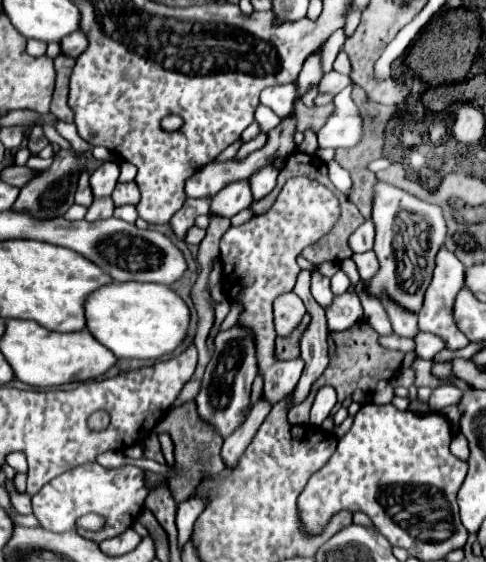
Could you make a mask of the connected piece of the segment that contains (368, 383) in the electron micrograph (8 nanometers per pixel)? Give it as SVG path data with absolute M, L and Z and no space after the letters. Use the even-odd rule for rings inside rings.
M366 321L356 323L356 327L350 327L348 331L340 331L340 333L330 331L328 333L328 349L330 349L330 363L324 371L324 377L320 377L316 381L316 385L312 387L312 393L308 395L308 399L304 403L290 409L288 423L308 425L308 411L310 411L314 395L318 393L320 387L332 385L338 391L338 401L344 401L356 389L362 389L364 393L372 393L380 379L388 379L388 377L392 379L398 373L398 369L402 367L402 359L404 359L404 355L400 351L390 351L378 343L378 333ZM390 361L392 361L392 365L390 365ZM390 367L392 367L392 371L390 371Z

